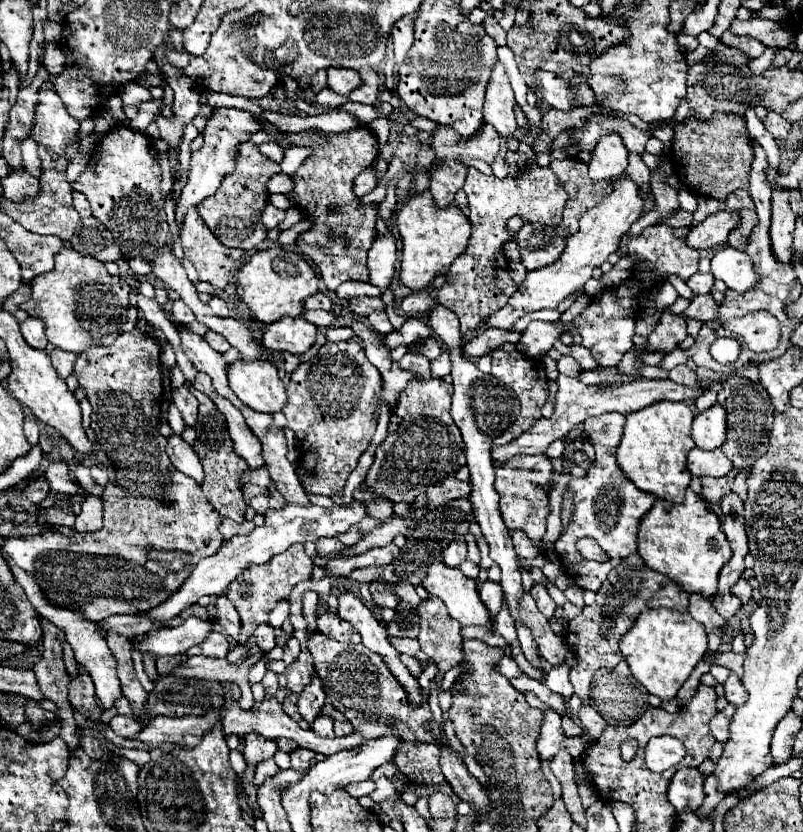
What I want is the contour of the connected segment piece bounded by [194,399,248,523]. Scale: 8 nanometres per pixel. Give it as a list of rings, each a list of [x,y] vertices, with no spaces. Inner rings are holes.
[[[200,399],[202,401],[202,409],[198,411],[198,421],[196,421],[196,433],[198,439],[194,443],[194,451],[200,457],[200,463],[204,467],[204,483],[202,483],[202,491],[208,497],[208,501],[214,505],[214,509],[232,521],[242,523],[244,521],[244,511],[246,511],[246,503],[242,499],[242,489],[240,489],[240,477],[242,473],[248,469],[246,459],[238,457],[234,453],[234,441],[230,439],[228,427],[226,427],[226,419],[222,417],[222,413],[218,413],[216,405],[210,399]]]

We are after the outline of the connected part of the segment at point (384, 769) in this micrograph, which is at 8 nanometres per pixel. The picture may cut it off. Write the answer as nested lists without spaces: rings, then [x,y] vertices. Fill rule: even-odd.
[[[385,763],[373,771],[371,774],[371,781],[375,783],[381,777],[396,777],[396,773],[394,773],[394,771],[398,771],[398,767],[396,767],[396,765]]]

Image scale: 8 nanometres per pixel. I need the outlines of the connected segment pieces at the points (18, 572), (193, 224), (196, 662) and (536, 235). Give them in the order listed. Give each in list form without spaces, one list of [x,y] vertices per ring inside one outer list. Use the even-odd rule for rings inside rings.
[[[6,557],[16,581],[22,585],[28,601],[34,605],[34,609],[38,611],[38,615],[42,615],[44,619],[48,621],[54,621],[54,625],[58,625],[64,633],[66,633],[66,641],[70,643],[70,647],[74,649],[74,655],[76,655],[76,661],[78,665],[90,675],[94,687],[96,687],[96,697],[102,701],[104,709],[110,709],[114,705],[114,701],[122,695],[120,693],[120,685],[118,685],[118,675],[116,675],[116,661],[114,661],[114,655],[110,653],[108,645],[106,645],[106,639],[98,633],[98,627],[96,623],[88,623],[84,617],[78,617],[78,613],[66,613],[66,609],[54,609],[54,605],[50,605],[44,597],[42,597],[42,591],[38,589],[36,581],[32,577],[28,577],[28,573],[22,573],[22,569],[18,569],[8,557]]]
[[[190,209],[190,213],[186,213],[184,217],[180,243],[184,257],[196,267],[198,279],[218,289],[224,289],[228,285],[236,261],[244,255],[242,249],[230,249],[218,243],[218,239],[206,229],[206,225],[202,225],[196,209]]]
[[[259,652],[245,660],[241,665],[232,665],[226,659],[208,659],[208,657],[186,657],[182,665],[178,665],[170,675],[172,677],[192,677],[212,683],[224,683],[232,681],[239,685],[241,697],[239,704],[242,709],[249,710],[253,706],[251,686],[248,682],[248,674],[251,667],[266,654]]]
[[[526,223],[520,231],[518,231],[518,249],[522,255],[522,265],[528,271],[546,267],[550,263],[554,263],[562,251],[566,241],[560,239],[554,231],[552,225],[544,225],[544,223]]]

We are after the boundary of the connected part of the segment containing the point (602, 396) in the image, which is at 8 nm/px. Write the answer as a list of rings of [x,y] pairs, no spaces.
[[[558,373],[558,393],[556,393],[556,411],[550,419],[540,419],[530,431],[522,433],[518,439],[514,439],[508,445],[502,447],[494,447],[492,449],[492,459],[498,457],[498,461],[506,461],[506,457],[518,455],[518,453],[526,453],[526,455],[542,455],[546,453],[548,445],[554,439],[564,439],[568,435],[568,431],[572,427],[576,427],[578,423],[582,423],[586,417],[594,417],[594,415],[602,415],[602,413],[610,413],[610,411],[618,411],[622,415],[632,413],[634,409],[642,409],[654,401],[696,401],[700,395],[708,393],[710,385],[696,385],[696,387],[688,387],[688,385],[680,385],[676,381],[670,379],[638,379],[632,383],[624,383],[618,389],[598,389],[596,385],[584,385],[578,379],[566,377],[562,373]]]

